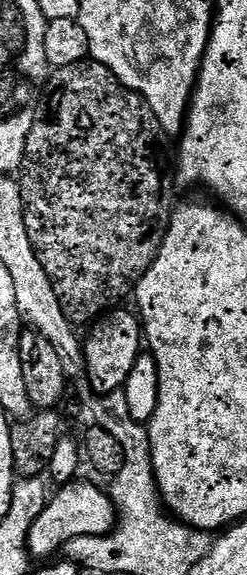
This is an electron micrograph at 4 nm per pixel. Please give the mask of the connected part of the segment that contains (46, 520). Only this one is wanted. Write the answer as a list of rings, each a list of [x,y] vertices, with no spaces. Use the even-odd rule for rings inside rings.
[[[74,480],[64,483],[58,489],[61,491],[58,494],[56,491],[46,501],[43,512],[39,514],[39,520],[35,520],[35,524],[31,526],[31,532],[29,533],[29,553],[34,559],[52,559],[54,557],[52,554],[56,550],[58,553],[75,538],[108,534],[114,529],[115,518],[111,513],[110,495],[108,493],[101,494],[99,487],[92,486],[89,482],[81,481]]]

